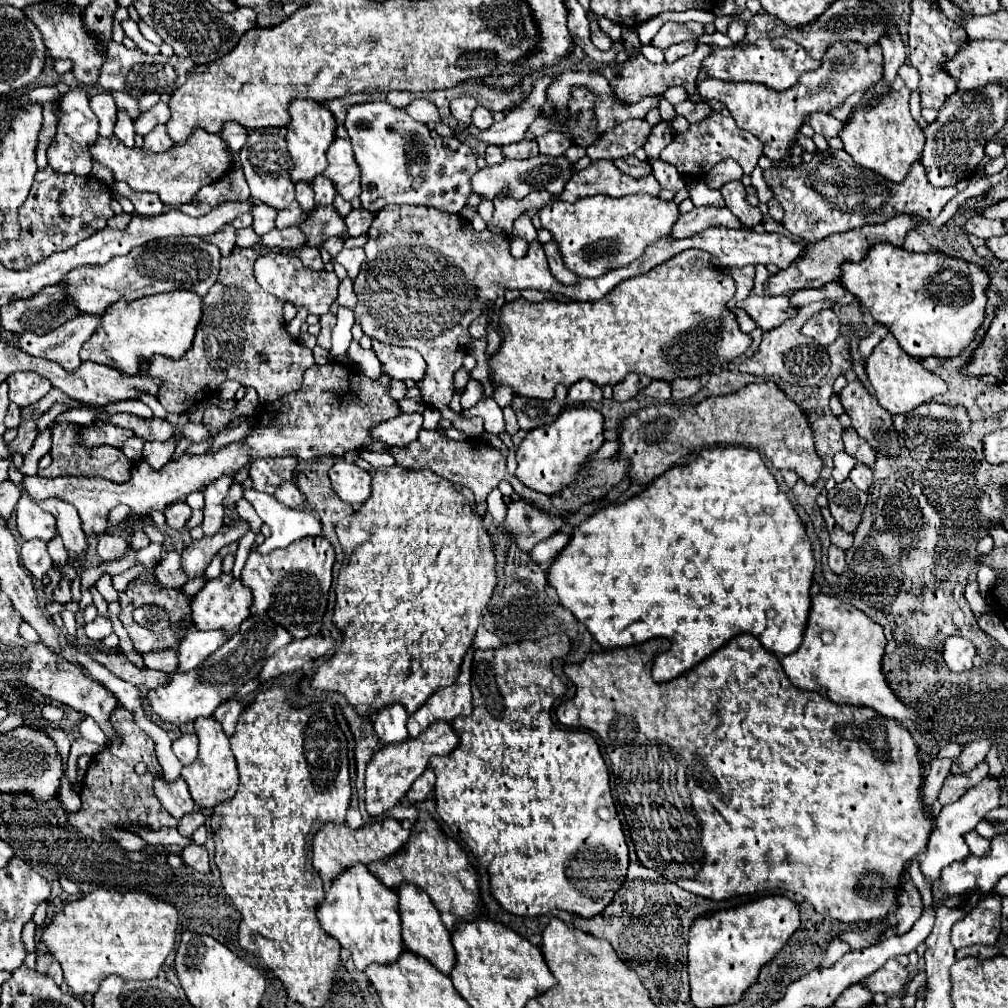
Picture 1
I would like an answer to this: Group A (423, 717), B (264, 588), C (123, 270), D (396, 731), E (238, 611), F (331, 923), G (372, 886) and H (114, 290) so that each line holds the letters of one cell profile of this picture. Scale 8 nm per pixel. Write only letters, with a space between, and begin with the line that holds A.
A
B
C H
D
E
F G

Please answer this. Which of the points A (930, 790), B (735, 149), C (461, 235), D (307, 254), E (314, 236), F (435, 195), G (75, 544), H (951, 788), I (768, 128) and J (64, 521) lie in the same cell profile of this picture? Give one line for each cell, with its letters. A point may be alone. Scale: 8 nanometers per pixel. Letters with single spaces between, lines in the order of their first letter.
A
B
C
D
E
F
G J
H
I

